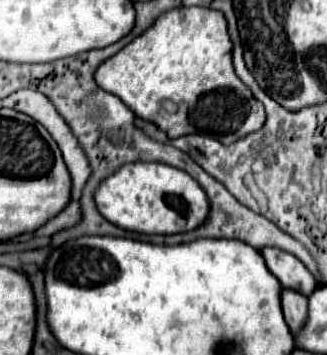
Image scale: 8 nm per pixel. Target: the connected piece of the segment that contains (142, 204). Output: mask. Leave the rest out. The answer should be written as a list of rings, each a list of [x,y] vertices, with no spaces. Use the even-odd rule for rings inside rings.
[[[158,162],[126,164],[96,190],[96,206],[112,224],[138,234],[180,234],[200,228],[210,212],[208,196],[192,176]]]

